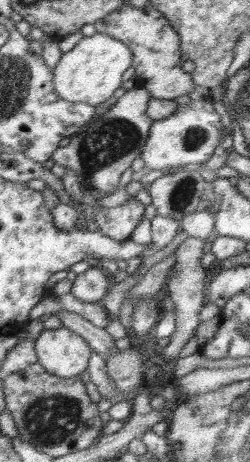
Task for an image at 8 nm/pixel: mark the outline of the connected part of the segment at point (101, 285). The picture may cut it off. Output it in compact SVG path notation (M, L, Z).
M92 263L72 281L71 293L81 302L99 303L111 287L110 276L98 264Z

